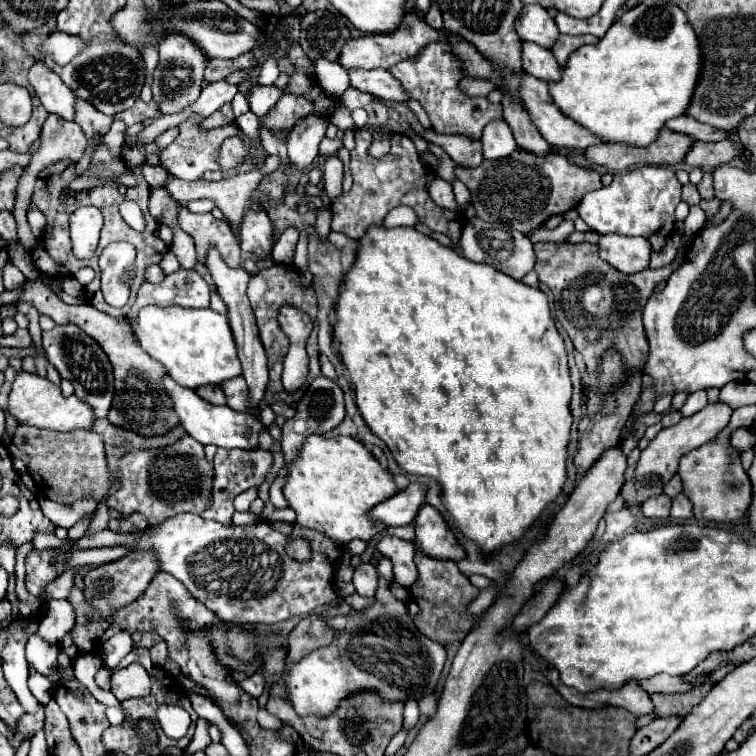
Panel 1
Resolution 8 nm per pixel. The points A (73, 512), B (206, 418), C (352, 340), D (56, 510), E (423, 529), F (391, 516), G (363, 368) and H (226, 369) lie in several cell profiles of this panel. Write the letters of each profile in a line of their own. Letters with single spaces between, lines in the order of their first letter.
A D
B
C G
E
F
H

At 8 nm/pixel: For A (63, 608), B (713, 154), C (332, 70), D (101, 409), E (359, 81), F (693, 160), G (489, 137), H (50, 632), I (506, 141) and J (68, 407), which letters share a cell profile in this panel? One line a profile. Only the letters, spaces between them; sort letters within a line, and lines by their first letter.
A H
B F
C
D
E
G I
J

